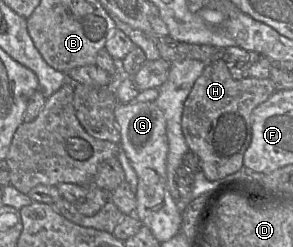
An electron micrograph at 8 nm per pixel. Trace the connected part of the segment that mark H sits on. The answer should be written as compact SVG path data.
M223 58L206 65L183 108L181 125L186 143L189 150L199 156L201 171L210 181L223 179L244 166L244 154L252 139L251 114L275 92L270 78L236 80L229 69L230 65Z

